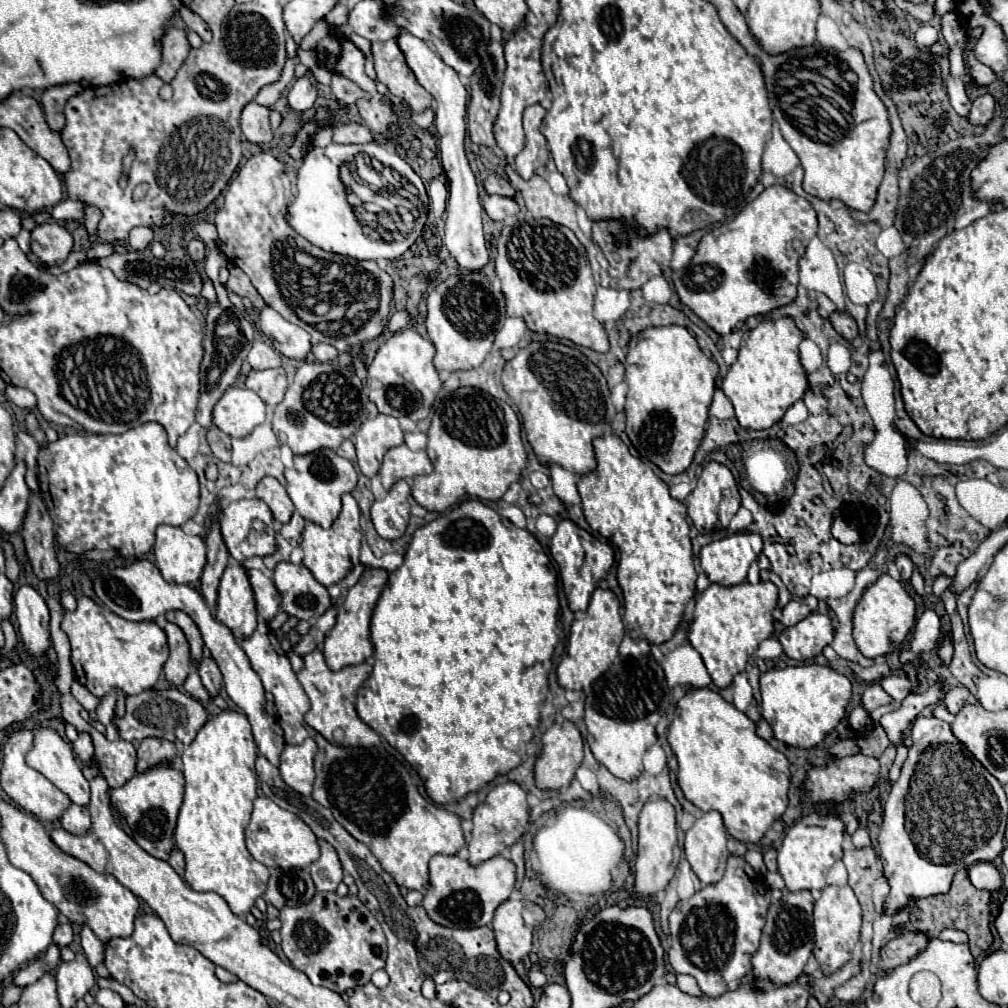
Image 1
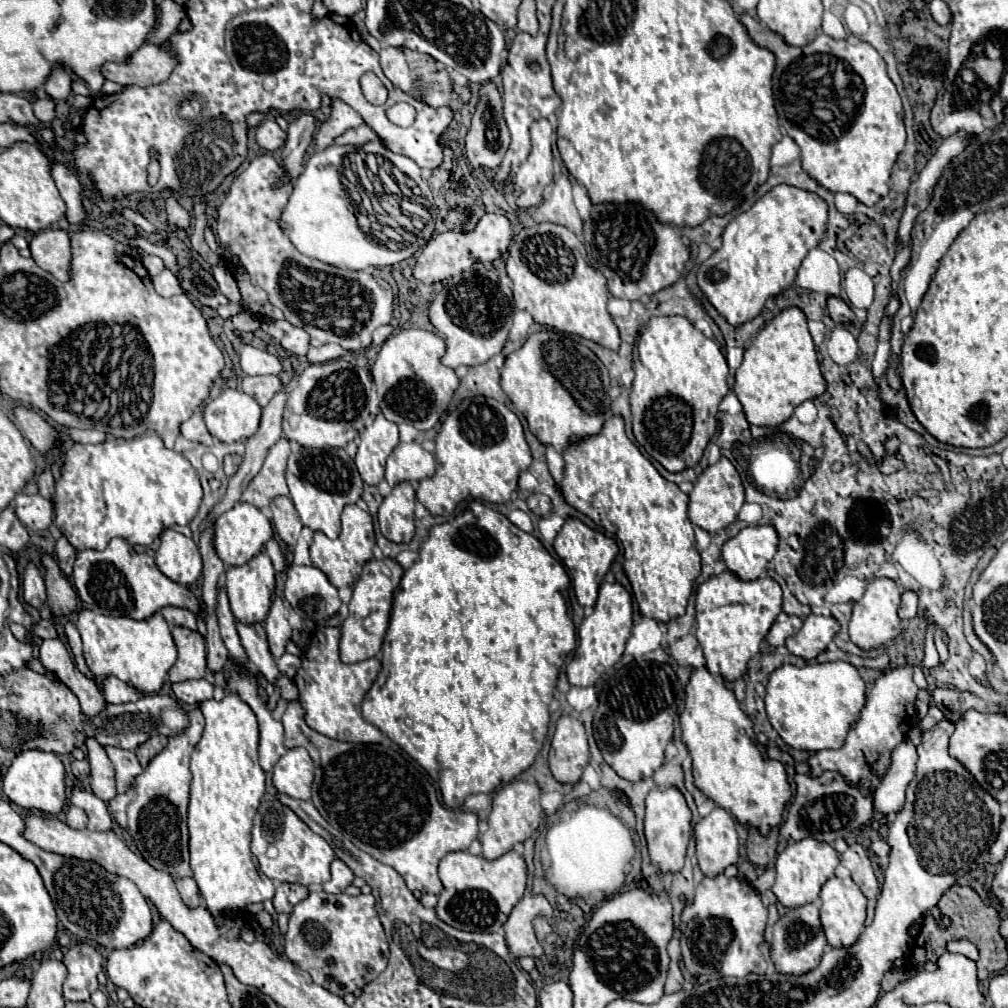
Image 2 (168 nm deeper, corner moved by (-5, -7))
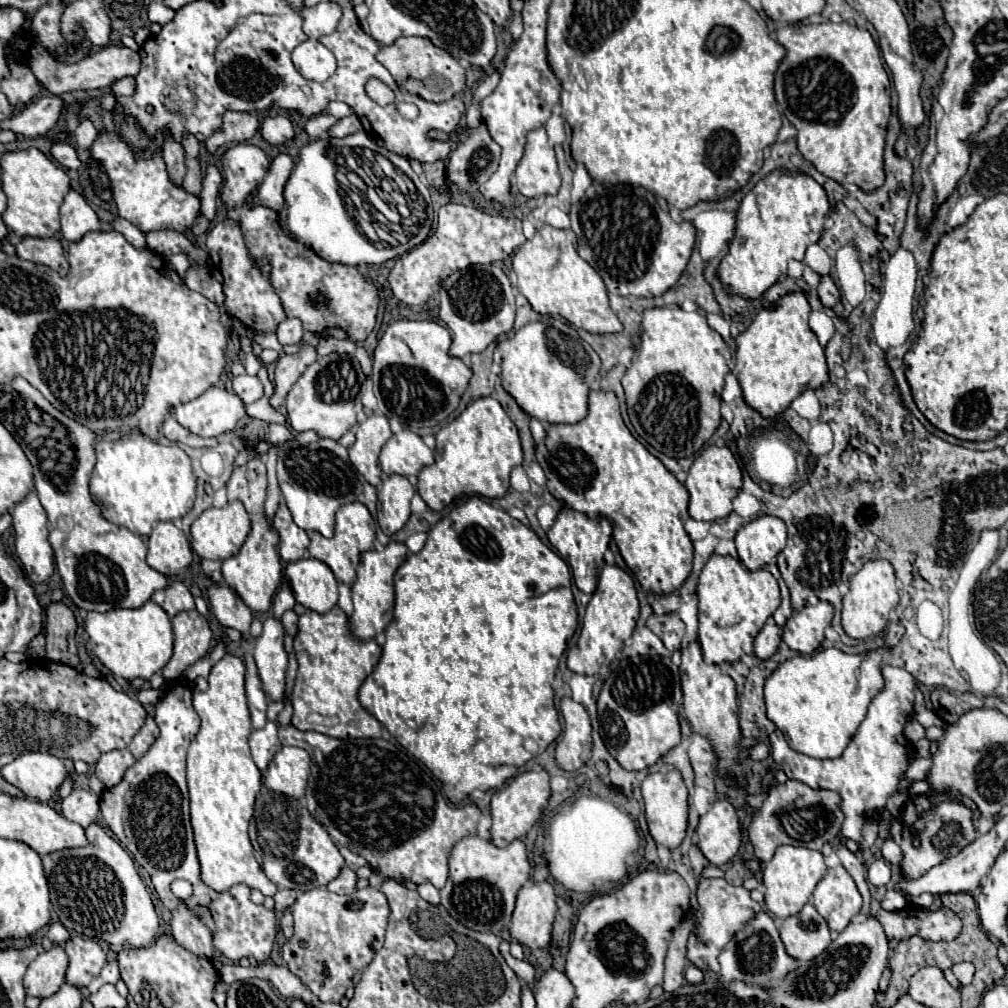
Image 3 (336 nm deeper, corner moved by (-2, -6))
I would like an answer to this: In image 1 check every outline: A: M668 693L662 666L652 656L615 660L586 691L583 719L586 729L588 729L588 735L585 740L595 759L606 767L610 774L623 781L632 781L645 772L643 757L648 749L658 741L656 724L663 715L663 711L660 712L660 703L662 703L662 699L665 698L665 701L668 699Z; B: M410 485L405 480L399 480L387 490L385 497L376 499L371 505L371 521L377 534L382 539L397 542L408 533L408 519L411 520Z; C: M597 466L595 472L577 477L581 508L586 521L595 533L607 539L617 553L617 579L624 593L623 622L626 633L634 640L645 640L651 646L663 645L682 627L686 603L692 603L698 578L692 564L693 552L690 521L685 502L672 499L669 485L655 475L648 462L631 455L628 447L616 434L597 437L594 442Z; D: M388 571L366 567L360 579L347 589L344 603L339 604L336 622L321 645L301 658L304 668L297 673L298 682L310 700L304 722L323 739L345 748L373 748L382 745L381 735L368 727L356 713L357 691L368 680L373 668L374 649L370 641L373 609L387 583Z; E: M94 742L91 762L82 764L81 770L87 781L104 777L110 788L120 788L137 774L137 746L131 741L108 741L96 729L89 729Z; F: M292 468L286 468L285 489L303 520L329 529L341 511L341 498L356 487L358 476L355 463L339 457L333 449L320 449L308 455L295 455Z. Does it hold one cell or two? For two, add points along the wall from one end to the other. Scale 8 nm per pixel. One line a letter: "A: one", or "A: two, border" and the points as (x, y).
A: one
B: one
C: one
D: two, border (320, 649), (325, 664), (332, 670), (364, 661), (371, 663)
E: one
F: one

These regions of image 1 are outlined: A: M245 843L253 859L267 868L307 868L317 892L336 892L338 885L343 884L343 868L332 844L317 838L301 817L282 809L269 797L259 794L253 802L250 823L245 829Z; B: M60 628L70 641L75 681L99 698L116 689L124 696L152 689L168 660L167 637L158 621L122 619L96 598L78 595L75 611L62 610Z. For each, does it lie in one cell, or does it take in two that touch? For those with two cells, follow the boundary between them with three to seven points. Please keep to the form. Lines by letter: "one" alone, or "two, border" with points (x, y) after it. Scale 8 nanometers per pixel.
A: two, border (317, 838), (319, 856), (308, 868)
B: one

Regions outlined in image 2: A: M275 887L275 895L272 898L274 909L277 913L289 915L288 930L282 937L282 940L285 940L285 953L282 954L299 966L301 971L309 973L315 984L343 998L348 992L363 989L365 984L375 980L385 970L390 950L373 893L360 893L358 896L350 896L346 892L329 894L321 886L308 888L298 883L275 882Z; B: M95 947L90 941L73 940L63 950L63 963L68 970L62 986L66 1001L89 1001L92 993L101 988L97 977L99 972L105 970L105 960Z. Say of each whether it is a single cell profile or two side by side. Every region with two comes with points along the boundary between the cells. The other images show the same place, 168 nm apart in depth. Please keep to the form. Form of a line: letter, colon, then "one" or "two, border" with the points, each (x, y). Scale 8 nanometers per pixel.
A: two, border (309, 888), (308, 894), (292, 908), (289, 915)
B: one

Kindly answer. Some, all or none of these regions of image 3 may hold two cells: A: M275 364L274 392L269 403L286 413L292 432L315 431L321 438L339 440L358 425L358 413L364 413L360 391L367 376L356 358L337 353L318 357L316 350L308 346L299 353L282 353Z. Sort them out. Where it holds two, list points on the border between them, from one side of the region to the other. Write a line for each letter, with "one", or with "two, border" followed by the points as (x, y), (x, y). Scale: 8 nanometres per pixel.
A: two, border (317, 356), (299, 375), (285, 394), (284, 410)

